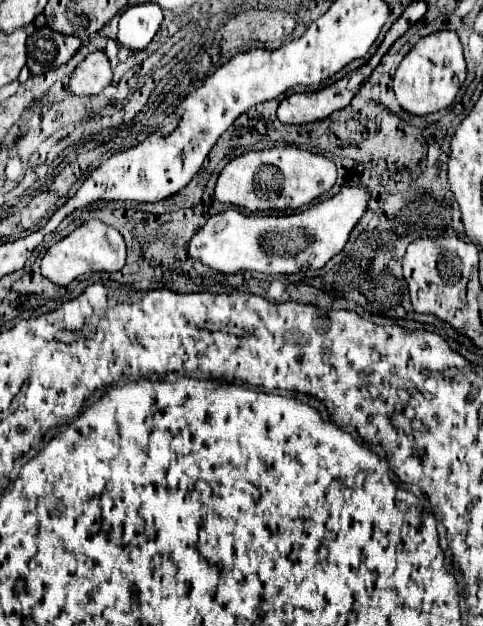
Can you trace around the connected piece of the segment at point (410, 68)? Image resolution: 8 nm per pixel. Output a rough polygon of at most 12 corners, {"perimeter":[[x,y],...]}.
{"perimeter":[[458,34],[424,36],[398,66],[410,114],[448,108],[466,78]]}

